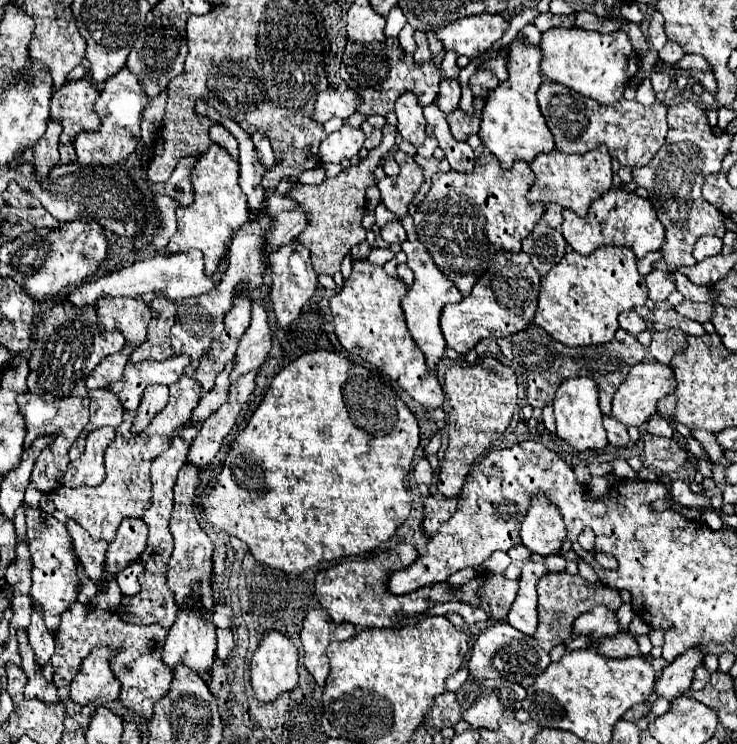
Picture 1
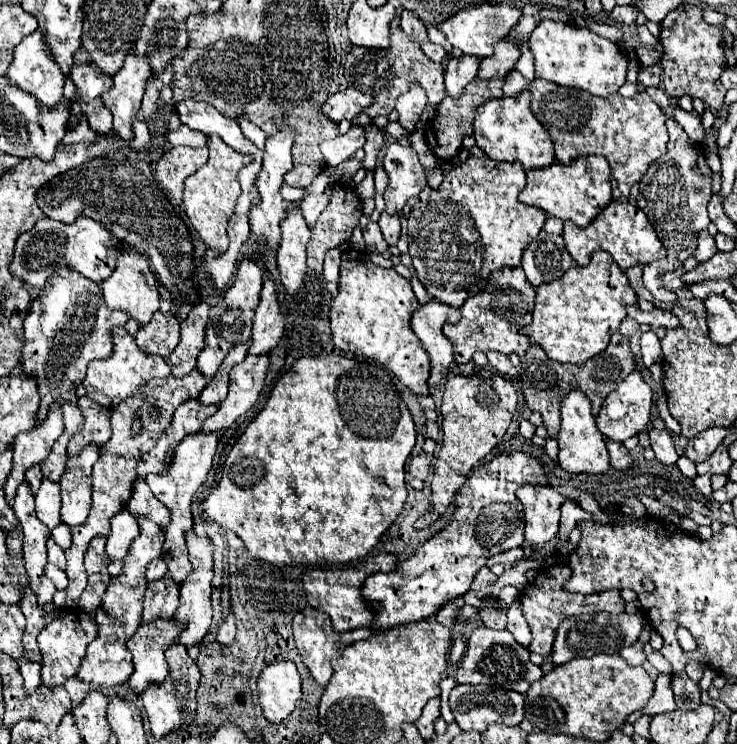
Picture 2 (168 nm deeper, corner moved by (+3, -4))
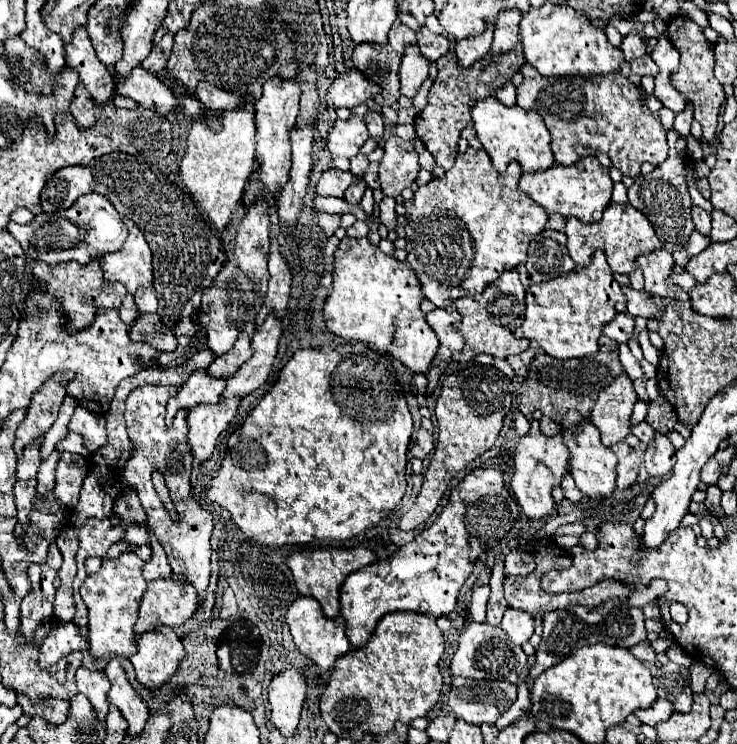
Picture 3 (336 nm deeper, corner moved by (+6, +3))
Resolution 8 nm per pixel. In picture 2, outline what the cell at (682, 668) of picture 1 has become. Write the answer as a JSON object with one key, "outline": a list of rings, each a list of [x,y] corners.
{"outline":[[[660,675],[656,679],[654,695],[650,697],[646,707],[642,709],[642,715],[654,717],[654,715],[668,713],[668,711],[674,711],[674,709],[676,709],[676,703],[674,703],[674,695],[672,695],[672,689],[670,689],[670,677],[668,675]]]}

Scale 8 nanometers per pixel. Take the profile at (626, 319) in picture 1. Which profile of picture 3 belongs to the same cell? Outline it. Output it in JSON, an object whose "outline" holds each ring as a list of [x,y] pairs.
{"outline":[[[621,312],[621,314],[615,316],[615,320],[611,320],[603,328],[603,334],[609,336],[609,338],[613,338],[613,340],[617,340],[621,344],[621,342],[627,342],[631,338],[633,328],[635,328],[635,316]]]}

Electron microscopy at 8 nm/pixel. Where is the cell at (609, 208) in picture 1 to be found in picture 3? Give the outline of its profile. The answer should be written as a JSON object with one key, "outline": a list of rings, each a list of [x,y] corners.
{"outline":[[[611,202],[603,212],[601,222],[595,222],[595,224],[583,224],[577,218],[567,218],[565,234],[567,234],[569,256],[575,260],[577,266],[587,266],[591,262],[593,252],[597,248],[601,248],[601,250],[605,250],[605,256],[607,256],[611,270],[619,272],[619,274],[633,272],[637,256],[649,254],[649,252],[661,248],[661,242],[655,236],[651,222],[645,218],[645,214],[635,210],[629,202],[625,202],[625,204]]]}

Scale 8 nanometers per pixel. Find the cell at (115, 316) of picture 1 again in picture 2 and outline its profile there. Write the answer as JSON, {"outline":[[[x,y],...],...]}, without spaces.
{"outline":[[[126,247],[122,251],[116,271],[102,283],[102,293],[110,309],[124,309],[130,317],[138,319],[140,325],[148,323],[154,311],[158,311],[160,295],[158,295],[158,287],[154,281],[154,271],[150,269],[150,259],[144,253],[140,253],[136,247]]]}

